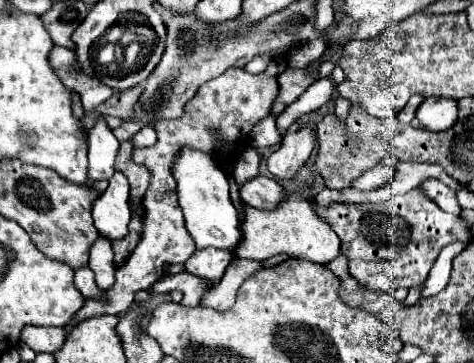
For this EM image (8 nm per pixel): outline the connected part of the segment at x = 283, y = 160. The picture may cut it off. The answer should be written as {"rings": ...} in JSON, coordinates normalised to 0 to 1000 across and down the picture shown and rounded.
{"rings":[[[656,350],[601,372],[593,405],[563,433],[563,460],[589,499],[610,499],[648,449],[660,405],[669,399],[665,361]]]}

